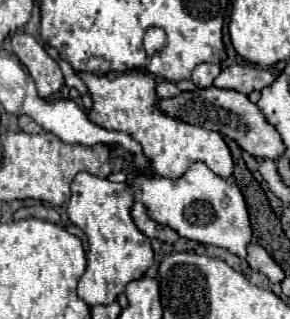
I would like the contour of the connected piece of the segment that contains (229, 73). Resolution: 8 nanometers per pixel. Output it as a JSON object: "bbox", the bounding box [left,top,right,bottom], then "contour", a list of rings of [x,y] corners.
{"bbox":[213,64,273,94],"contour":[[[235,64],[229,68],[223,68],[221,74],[215,78],[213,86],[217,88],[229,88],[229,90],[237,90],[243,94],[251,94],[251,92],[259,92],[265,86],[269,86],[273,82],[273,74],[265,68],[253,66],[253,64]]]}

